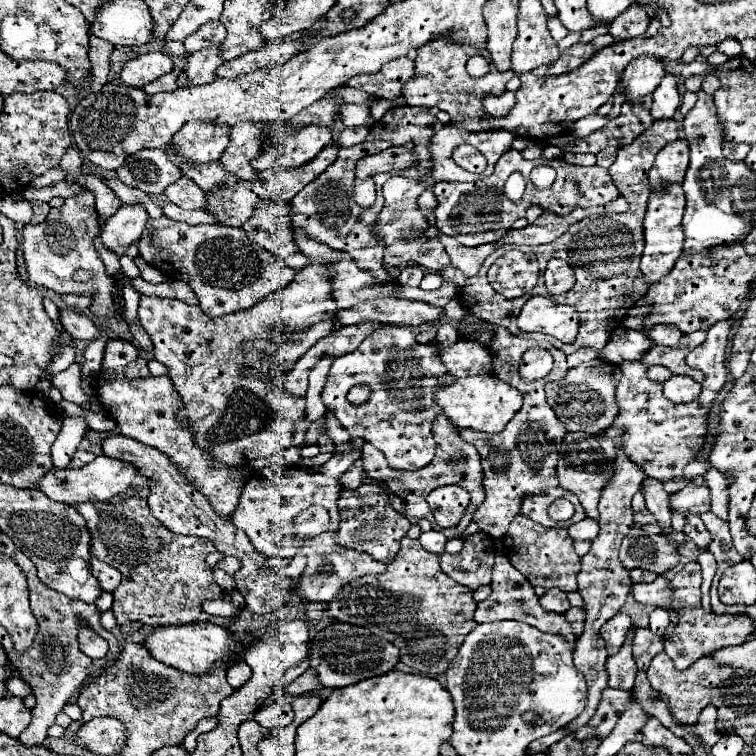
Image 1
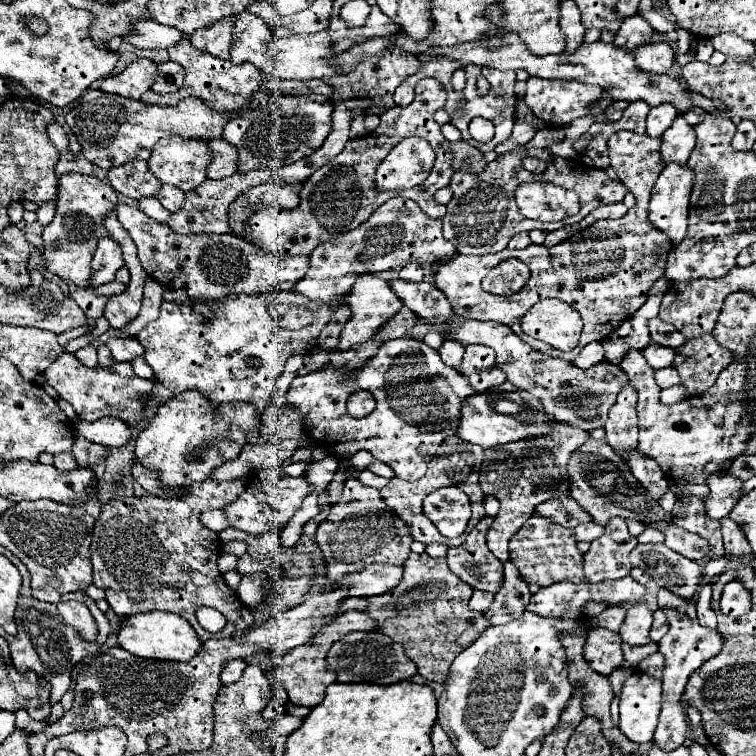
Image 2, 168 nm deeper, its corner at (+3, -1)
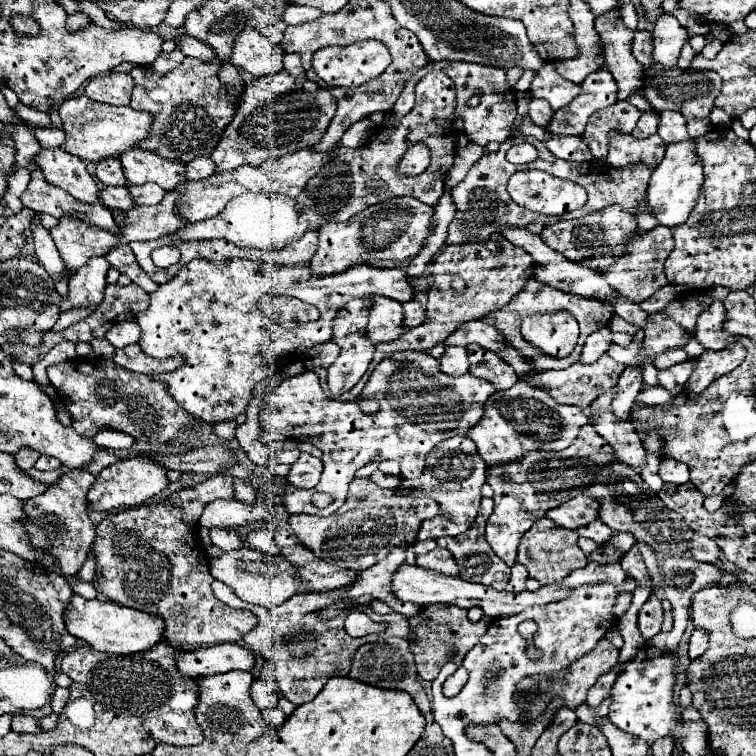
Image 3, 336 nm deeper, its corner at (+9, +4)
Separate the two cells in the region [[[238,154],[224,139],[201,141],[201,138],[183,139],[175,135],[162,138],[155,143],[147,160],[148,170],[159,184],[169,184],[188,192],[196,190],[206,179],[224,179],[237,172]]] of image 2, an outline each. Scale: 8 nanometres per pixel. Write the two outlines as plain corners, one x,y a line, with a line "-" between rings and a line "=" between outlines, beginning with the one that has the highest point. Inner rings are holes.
172,135
155,143
147,164
148,170
153,177
156,177
159,184
169,184
188,192
196,190
196,187
206,181
206,169
209,160
212,160
212,152
208,150
208,142
201,141
201,138
183,139
=
216,138
207,140
208,150
212,152
206,169
206,179
224,179
237,172
238,154
232,145
225,143
224,139

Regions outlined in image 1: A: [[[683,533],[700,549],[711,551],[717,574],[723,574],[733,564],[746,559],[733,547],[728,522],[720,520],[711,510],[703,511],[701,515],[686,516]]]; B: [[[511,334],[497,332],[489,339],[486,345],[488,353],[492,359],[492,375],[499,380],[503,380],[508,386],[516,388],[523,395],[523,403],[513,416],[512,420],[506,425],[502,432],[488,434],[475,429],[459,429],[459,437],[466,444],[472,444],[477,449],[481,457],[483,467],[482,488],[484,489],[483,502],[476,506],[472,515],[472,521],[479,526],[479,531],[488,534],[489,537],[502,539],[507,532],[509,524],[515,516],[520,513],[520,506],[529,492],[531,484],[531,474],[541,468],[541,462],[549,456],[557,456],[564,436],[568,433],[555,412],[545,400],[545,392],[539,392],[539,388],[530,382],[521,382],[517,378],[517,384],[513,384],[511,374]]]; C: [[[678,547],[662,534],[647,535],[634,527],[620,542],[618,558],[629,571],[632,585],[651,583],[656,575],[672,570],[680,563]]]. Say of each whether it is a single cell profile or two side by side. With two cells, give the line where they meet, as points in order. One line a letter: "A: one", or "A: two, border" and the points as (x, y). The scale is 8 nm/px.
A: two, border (700, 515), (700, 520), (711, 537), (707, 547)
B: one
C: two, border (629, 571), (638, 567), (649, 569), (655, 575)

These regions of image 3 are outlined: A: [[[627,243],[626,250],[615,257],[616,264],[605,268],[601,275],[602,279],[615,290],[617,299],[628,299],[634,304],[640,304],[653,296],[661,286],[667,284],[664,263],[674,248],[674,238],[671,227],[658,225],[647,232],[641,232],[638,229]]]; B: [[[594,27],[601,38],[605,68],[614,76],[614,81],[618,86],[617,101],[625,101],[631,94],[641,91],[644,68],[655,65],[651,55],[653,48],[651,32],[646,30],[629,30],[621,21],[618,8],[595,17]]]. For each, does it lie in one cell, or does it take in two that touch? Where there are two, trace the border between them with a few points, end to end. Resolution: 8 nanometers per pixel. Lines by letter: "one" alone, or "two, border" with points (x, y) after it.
A: one
B: two, border (633, 31), (630, 41), (631, 54), (638, 62), (645, 66)

